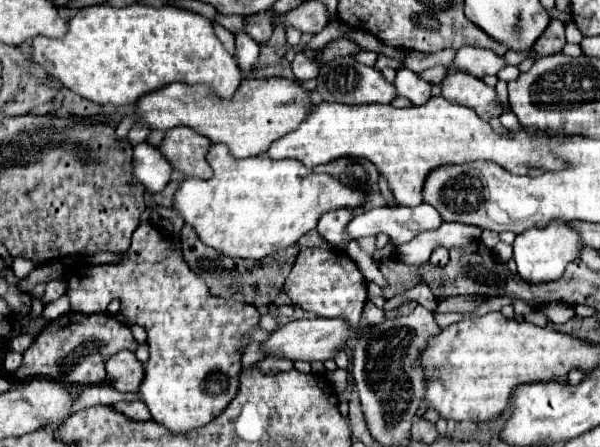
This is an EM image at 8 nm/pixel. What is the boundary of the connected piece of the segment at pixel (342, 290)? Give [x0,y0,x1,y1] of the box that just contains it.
[285,248,367,326]

